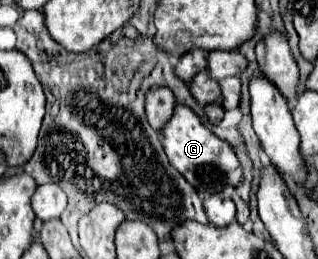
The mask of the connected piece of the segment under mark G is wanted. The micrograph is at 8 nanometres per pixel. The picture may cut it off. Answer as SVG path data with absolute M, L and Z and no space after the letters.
M177 105L173 117L163 127L163 147L169 157L169 163L201 193L221 193L225 185L241 185L243 183L243 167L233 151L233 147L211 133L199 119L195 111L185 105Z

